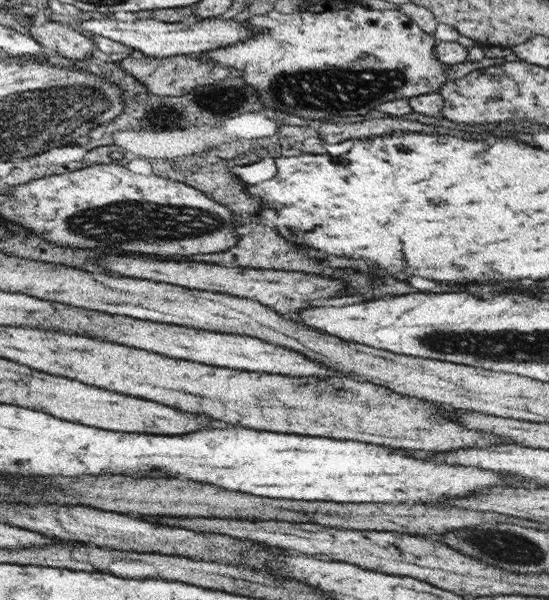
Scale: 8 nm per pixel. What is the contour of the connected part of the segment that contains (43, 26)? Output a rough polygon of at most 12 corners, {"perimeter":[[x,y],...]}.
{"perimeter":[[67,24],[28,26],[31,39],[67,59],[95,58],[93,42]]}

